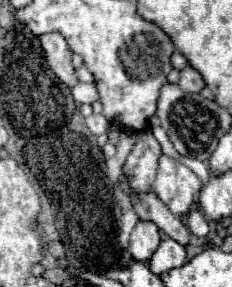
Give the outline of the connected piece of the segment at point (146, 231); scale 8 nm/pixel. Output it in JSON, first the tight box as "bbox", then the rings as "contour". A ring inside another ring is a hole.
{"bbox":[129,220,161,262],"contour":[[[139,220],[137,226],[133,228],[131,232],[131,238],[129,238],[129,254],[133,256],[133,260],[141,260],[141,262],[147,262],[153,252],[157,250],[161,238],[159,238],[159,228],[153,224],[153,222],[145,222],[145,220]]]}

